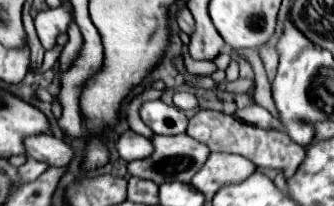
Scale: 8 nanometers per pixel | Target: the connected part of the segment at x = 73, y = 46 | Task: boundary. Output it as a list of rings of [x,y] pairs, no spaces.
[[[72,21],[70,27],[68,27],[68,43],[62,47],[62,53],[58,57],[60,61],[60,69],[68,69],[68,65],[74,61],[74,57],[78,55],[80,51],[80,45],[82,45],[82,35],[80,35],[80,29],[78,25]]]

